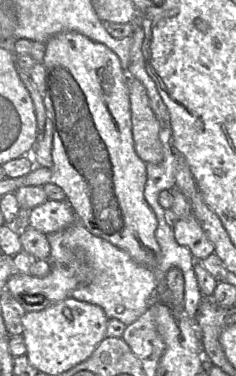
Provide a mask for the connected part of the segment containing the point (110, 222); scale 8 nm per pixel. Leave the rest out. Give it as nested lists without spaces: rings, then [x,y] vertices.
[[[67,31],[61,32],[52,36],[45,43],[46,50],[43,61],[41,62],[45,67],[45,82],[46,90],[43,94],[43,102],[46,108],[47,117],[53,121],[53,144],[52,144],[52,160],[53,165],[50,168],[35,166],[28,174],[24,176],[25,185],[44,185],[46,183],[54,183],[61,187],[67,196],[67,201],[70,203],[76,217],[83,225],[94,235],[99,236],[116,247],[127,252],[130,257],[138,264],[153,269],[157,286],[160,284],[160,273],[158,270],[158,263],[160,261],[160,246],[155,238],[155,231],[157,228],[157,218],[144,197],[144,189],[147,181],[147,167],[146,163],[138,156],[134,147],[132,135],[132,120],[131,107],[128,89],[128,74],[123,70],[121,61],[116,53],[103,43],[95,42],[85,35],[75,32]]]

